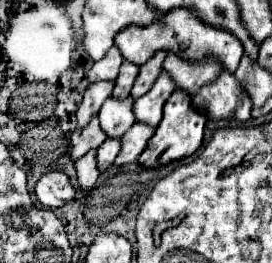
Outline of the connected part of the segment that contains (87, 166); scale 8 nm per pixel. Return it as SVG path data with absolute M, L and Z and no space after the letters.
M89 151L81 159L75 161L79 185L83 191L89 191L97 183L97 177L101 175L101 171L97 169L97 157L95 155L97 155L97 151Z

